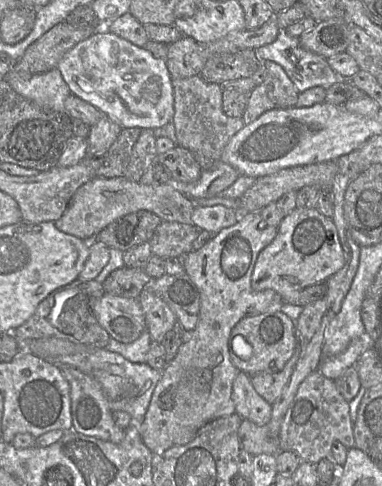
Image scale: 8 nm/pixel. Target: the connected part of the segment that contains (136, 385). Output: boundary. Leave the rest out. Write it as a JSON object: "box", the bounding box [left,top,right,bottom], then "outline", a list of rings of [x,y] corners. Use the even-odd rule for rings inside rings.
{"box":[51,348,161,423],"outline":[[[91,348],[88,351],[58,356],[51,362],[71,365],[94,377],[100,384],[111,411],[125,411],[138,423],[143,421],[154,389],[161,378],[161,371],[147,363],[133,363],[106,348]]]}

